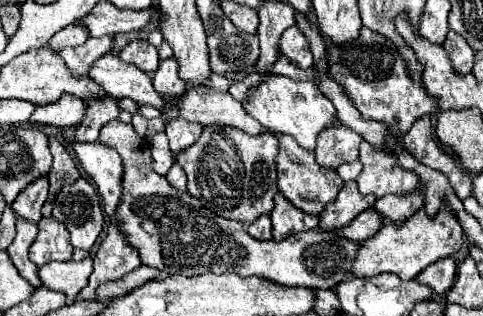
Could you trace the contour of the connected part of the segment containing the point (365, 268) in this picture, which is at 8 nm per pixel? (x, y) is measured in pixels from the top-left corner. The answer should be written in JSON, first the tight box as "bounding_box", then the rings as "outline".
{"bounding_box":[351,206,463,280],"outline":[[[447,206],[441,208],[441,212],[435,218],[429,218],[425,210],[419,210],[403,226],[387,224],[375,236],[361,242],[351,266],[351,274],[357,278],[359,276],[371,278],[383,272],[391,272],[397,274],[401,280],[413,280],[429,264],[459,252],[461,244],[463,244],[463,230]]]}

